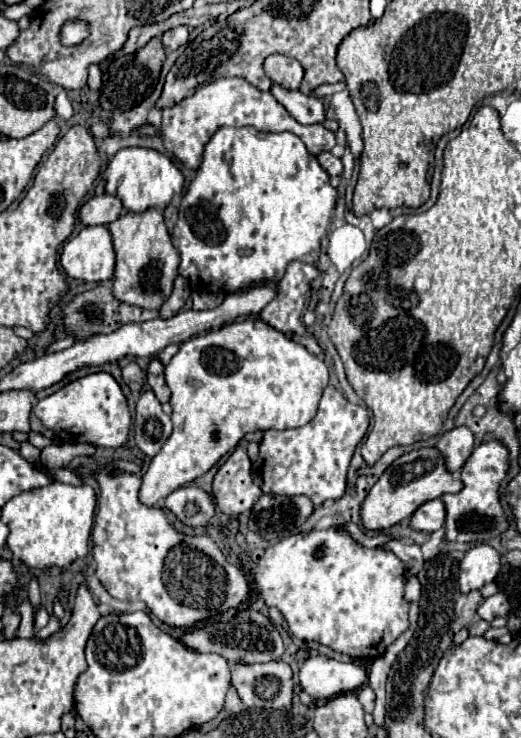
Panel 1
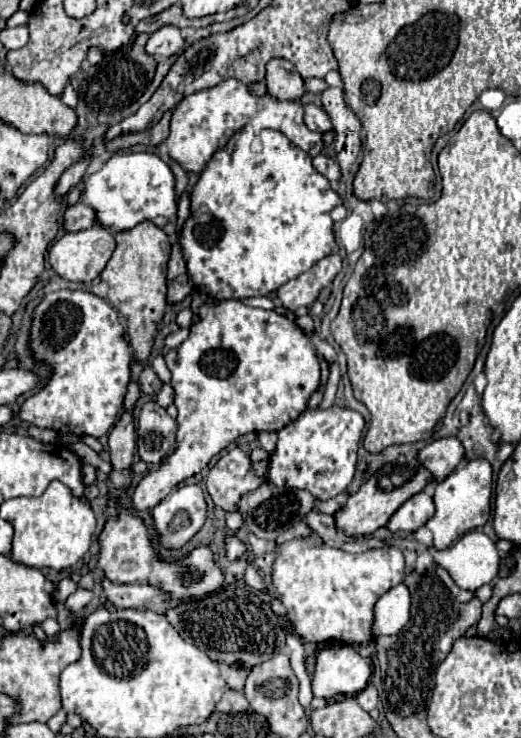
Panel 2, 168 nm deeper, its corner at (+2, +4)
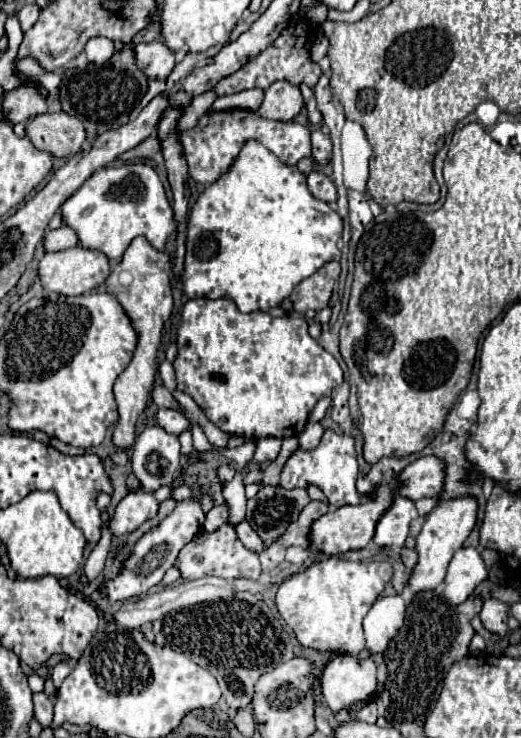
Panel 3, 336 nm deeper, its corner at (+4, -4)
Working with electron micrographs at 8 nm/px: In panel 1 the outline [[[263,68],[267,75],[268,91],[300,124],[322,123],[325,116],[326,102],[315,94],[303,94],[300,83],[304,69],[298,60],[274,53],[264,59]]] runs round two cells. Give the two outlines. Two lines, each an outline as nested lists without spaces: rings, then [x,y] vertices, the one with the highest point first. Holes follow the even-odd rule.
[[[274,53],[264,59],[263,68],[268,82],[276,83],[289,90],[299,89],[304,77],[304,69],[298,60]]]
[[[270,83],[268,91],[300,124],[322,123],[325,116],[326,102],[315,94],[303,94],[300,89],[289,90],[279,84]]]

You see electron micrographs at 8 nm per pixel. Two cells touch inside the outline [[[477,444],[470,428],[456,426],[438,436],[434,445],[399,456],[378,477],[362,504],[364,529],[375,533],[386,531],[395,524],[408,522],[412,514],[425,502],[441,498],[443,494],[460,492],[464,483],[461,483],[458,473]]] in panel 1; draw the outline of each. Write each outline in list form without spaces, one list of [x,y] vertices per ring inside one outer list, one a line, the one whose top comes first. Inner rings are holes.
[[[456,426],[435,440],[436,448],[442,452],[448,470],[457,474],[477,444],[472,430],[465,426]]]
[[[435,444],[407,452],[386,468],[368,492],[361,509],[364,529],[377,533],[395,524],[404,524],[425,502],[441,498],[443,494],[457,494],[462,488],[461,478],[448,470],[443,454]]]

